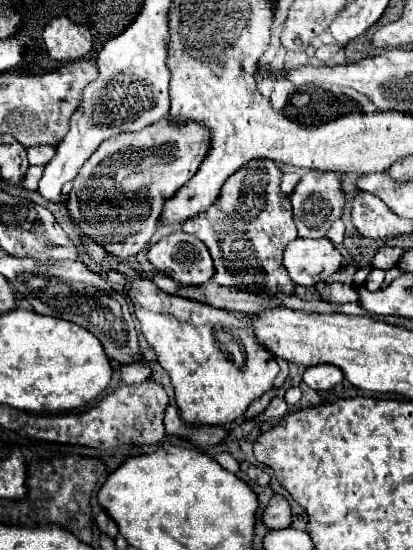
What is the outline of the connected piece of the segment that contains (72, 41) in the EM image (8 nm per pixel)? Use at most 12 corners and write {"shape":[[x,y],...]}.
{"shape":[[69,17],[43,29],[51,59],[75,61],[89,53],[93,37]]}

